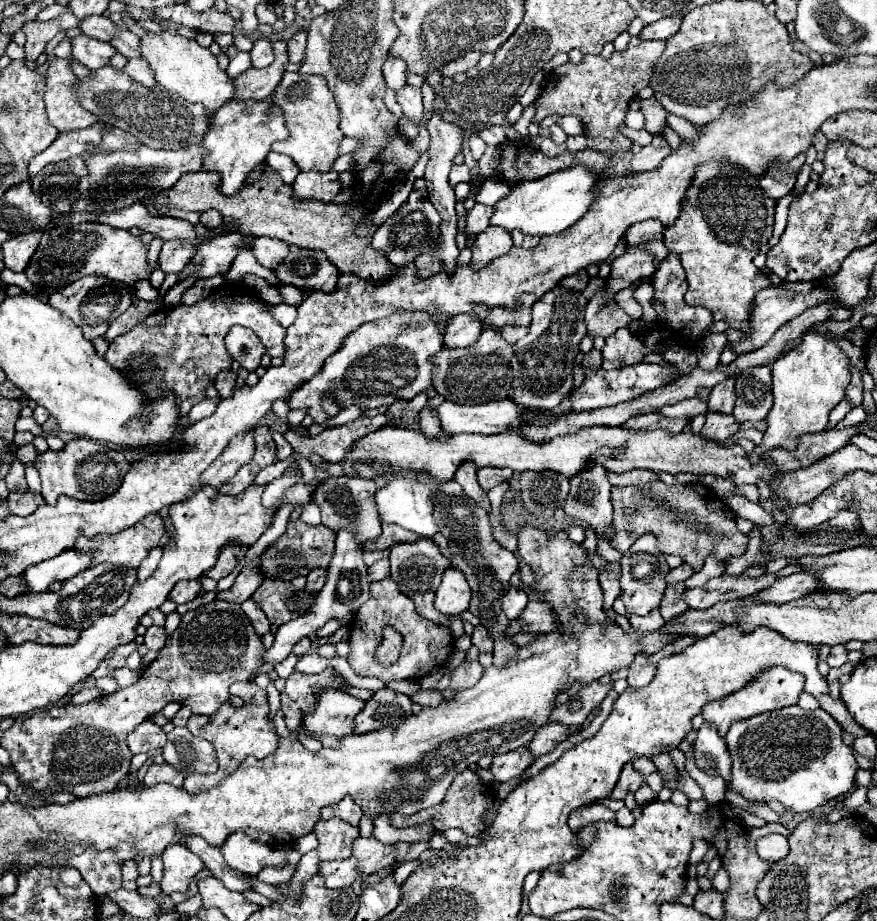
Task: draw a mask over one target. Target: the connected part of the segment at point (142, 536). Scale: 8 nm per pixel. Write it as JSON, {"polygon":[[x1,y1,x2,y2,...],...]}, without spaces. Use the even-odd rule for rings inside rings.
{"polygon":[[148,514,142,522,138,522,136,526,130,526,118,534,104,534,104,536,94,536,94,538,86,538,86,536,78,536,74,550,78,550,80,554,88,554,92,558,90,566,102,564,102,562,110,562,110,564,118,564,118,566,126,566,126,568,138,568,140,562,148,556,148,552,156,546,160,546,160,538,164,536,164,522,158,514]]}

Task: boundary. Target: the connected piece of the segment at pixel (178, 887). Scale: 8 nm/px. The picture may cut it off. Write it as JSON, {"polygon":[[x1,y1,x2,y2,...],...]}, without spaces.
{"polygon":[[172,844,162,854,164,860,164,878,160,882,160,888,164,894,174,892,186,892,192,878,204,870,204,862,192,854,184,844]]}

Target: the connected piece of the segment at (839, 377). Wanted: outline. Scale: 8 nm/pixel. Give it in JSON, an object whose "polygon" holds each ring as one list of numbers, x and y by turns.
{"polygon":[[810,328,796,348,772,364,774,406,766,418,768,430,764,432,764,440,754,448,754,452,762,456,766,450,776,446,796,448,802,434,816,434,826,430,832,408,846,396,850,376,850,360,846,354,822,332]]}

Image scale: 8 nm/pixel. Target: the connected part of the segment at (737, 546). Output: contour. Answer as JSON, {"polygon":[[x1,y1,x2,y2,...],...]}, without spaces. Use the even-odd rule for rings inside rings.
{"polygon":[[656,480,644,486,612,488,614,536,610,546,618,552,626,552,638,536,652,532,658,538,658,550,664,554,678,554,694,570,700,570,706,556,726,560,730,556,742,556,746,552,748,536,736,528,734,512,714,494,712,488,702,484,676,484,666,486],[624,508,634,508,636,514,626,520]]}

